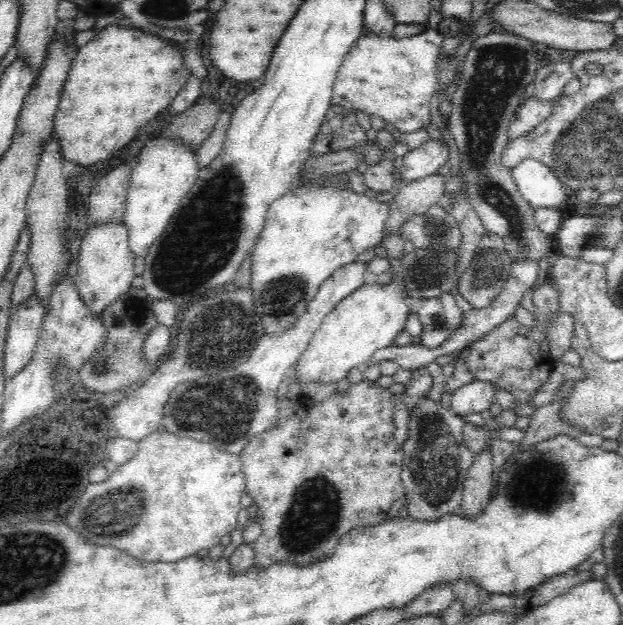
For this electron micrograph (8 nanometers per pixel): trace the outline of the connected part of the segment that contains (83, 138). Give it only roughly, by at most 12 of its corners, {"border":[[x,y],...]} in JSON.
{"border":[[107,25],[54,115],[64,160],[111,158],[191,75],[183,50]]}

